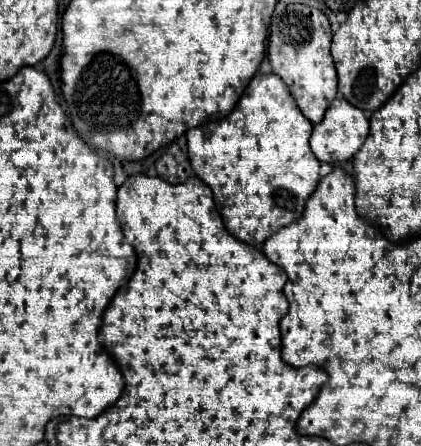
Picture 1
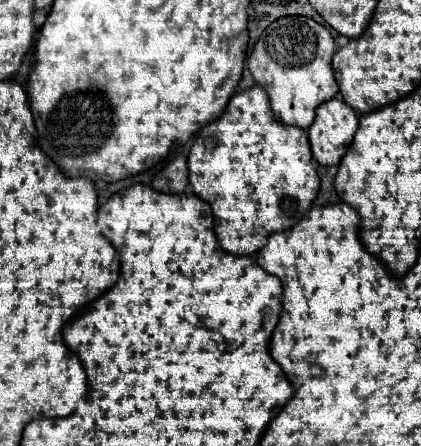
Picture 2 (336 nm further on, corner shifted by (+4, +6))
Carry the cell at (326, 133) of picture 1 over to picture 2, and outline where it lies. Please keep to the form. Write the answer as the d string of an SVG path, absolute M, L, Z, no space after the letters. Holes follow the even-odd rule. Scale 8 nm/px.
M329 100L317 108L315 122L309 128L313 158L323 166L339 164L357 132L357 112L343 100Z

